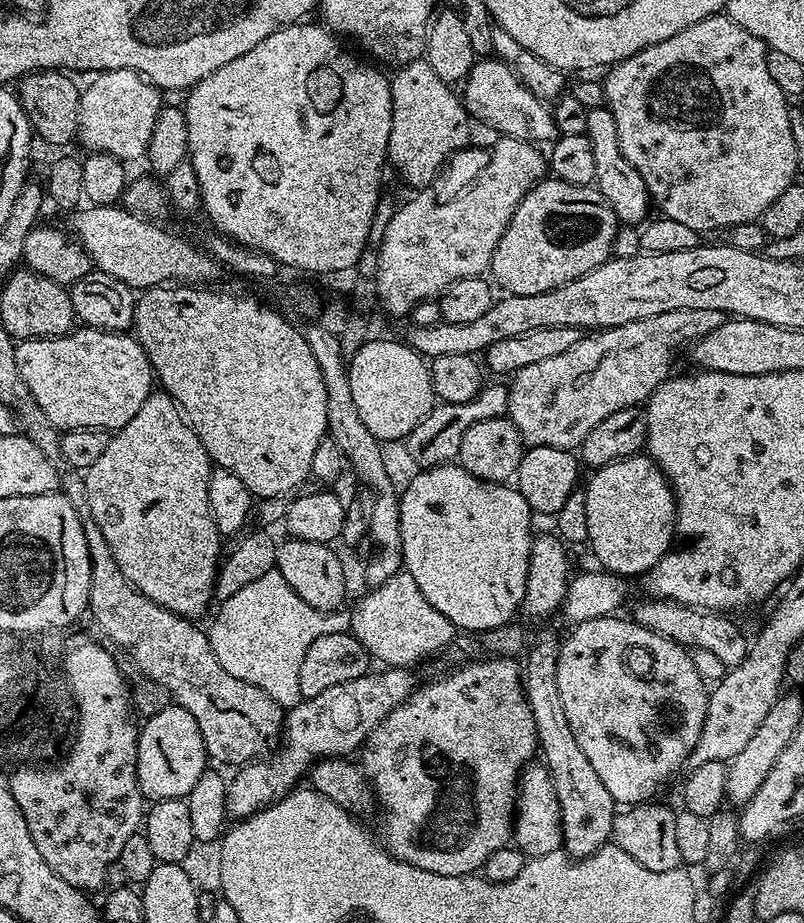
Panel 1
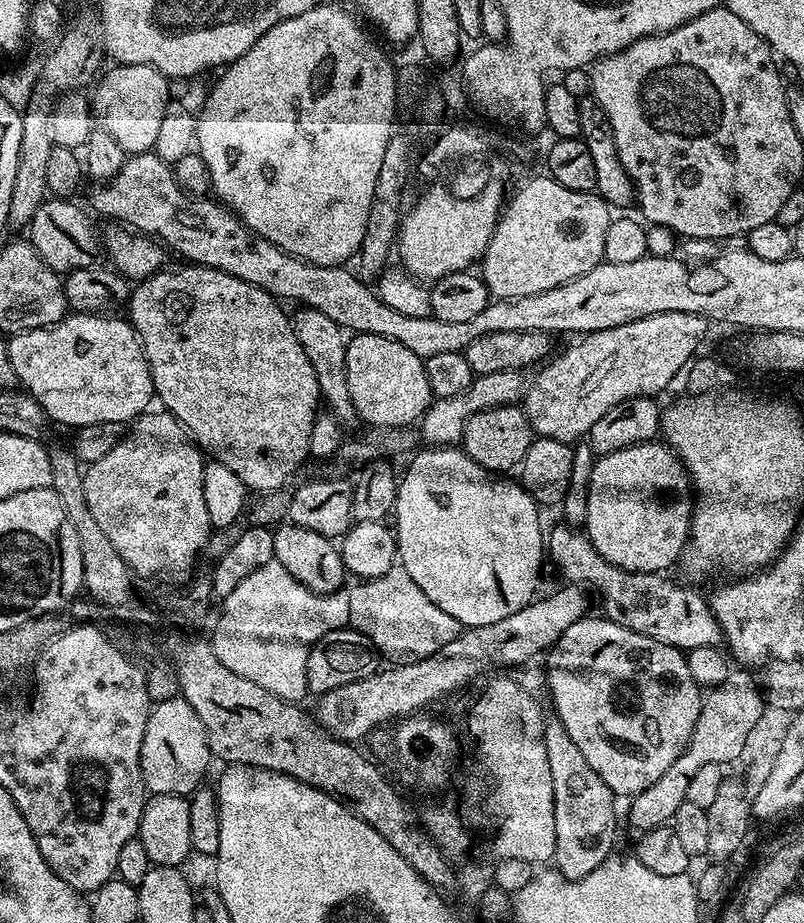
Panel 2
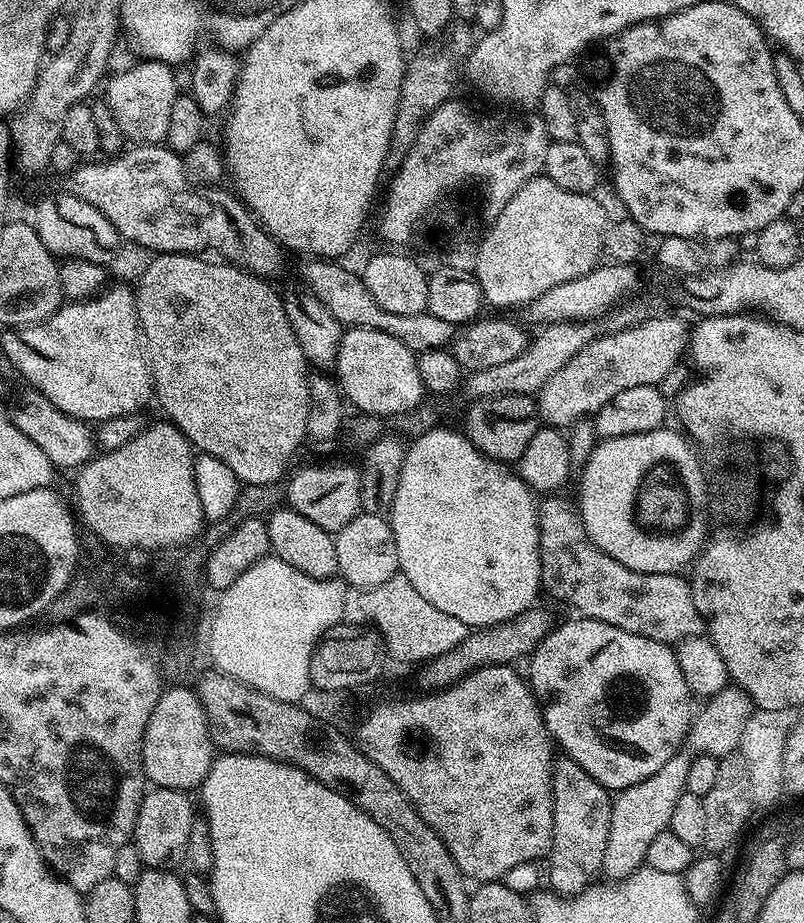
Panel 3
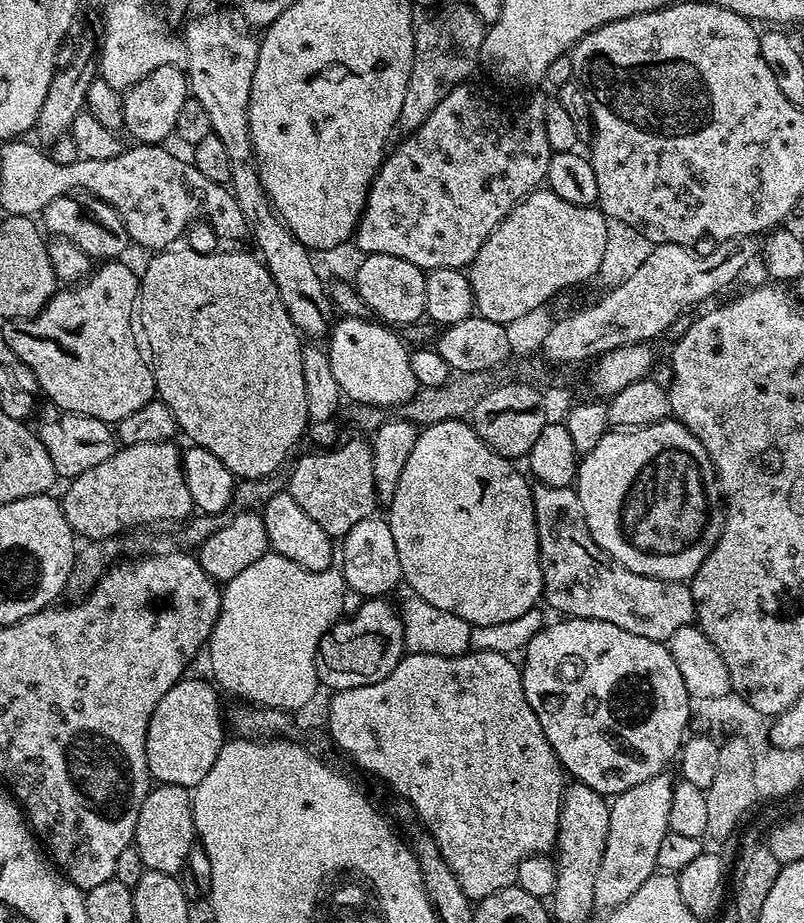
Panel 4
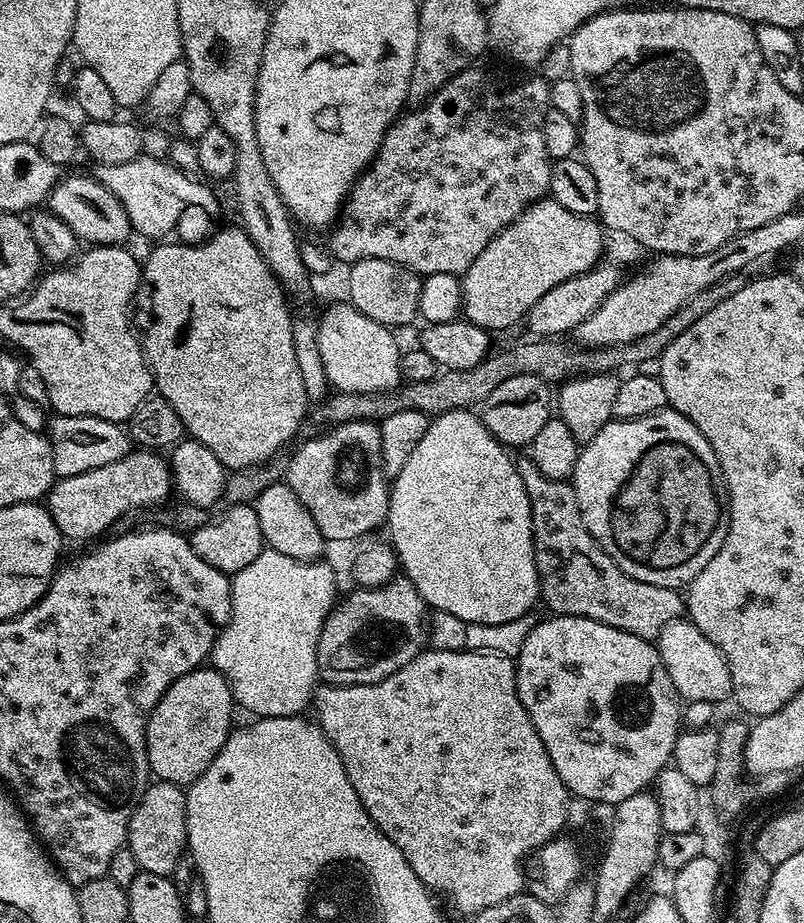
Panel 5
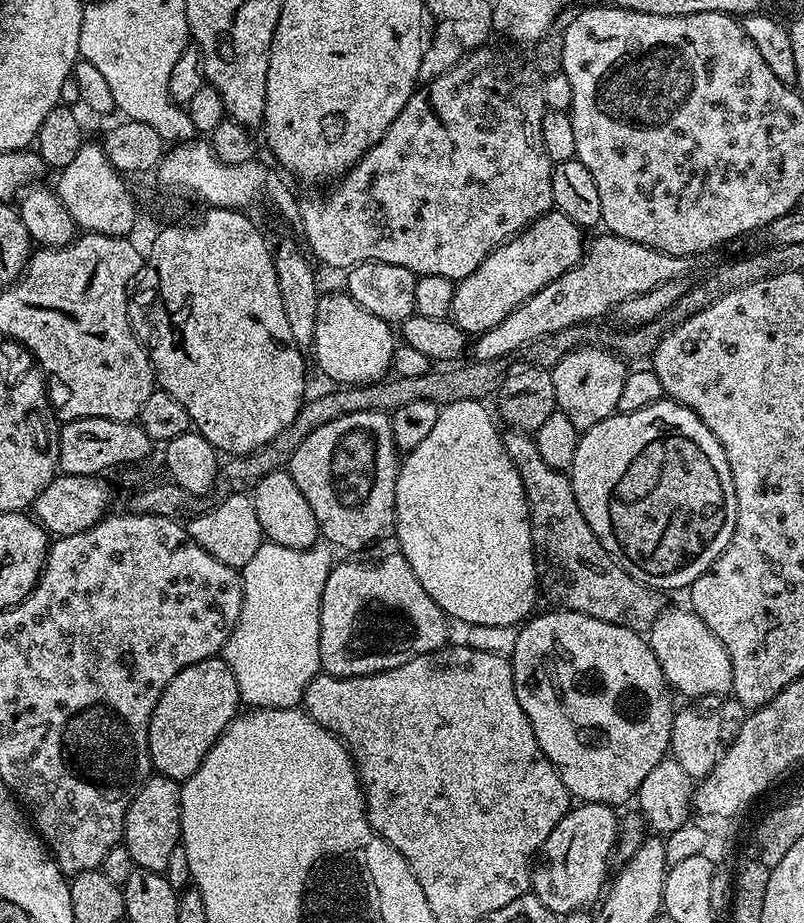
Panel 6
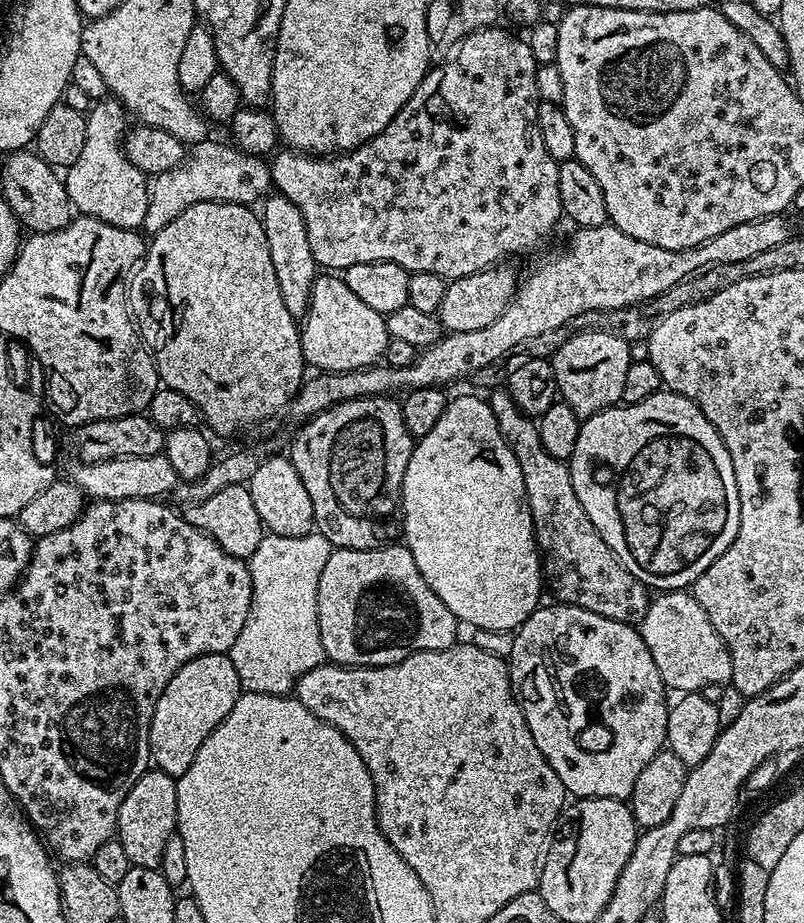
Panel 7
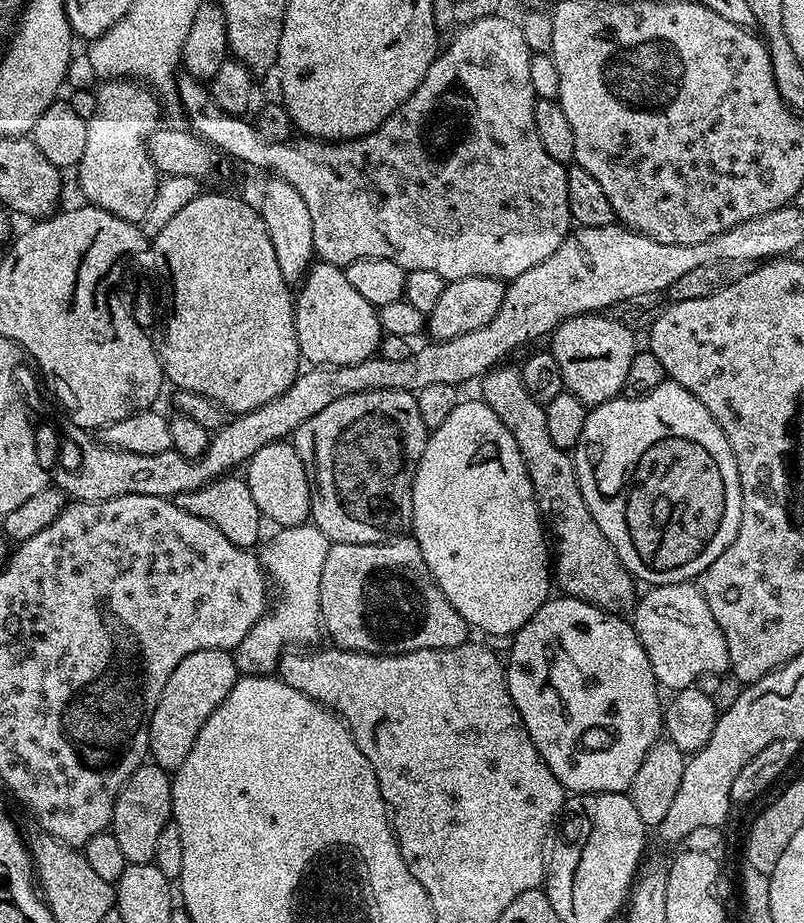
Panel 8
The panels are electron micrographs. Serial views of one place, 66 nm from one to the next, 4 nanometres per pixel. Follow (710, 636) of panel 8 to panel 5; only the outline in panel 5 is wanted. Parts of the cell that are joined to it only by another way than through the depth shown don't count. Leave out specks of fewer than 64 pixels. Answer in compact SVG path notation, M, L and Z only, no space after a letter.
M681 618L666 625L660 635L654 641L656 649L660 652L662 666L666 666L666 674L670 674L670 682L674 682L674 690L681 701L692 704L716 704L719 700L728 700L732 695L732 683L730 682L730 666L726 658L720 652L720 648L698 626L694 626L691 620Z

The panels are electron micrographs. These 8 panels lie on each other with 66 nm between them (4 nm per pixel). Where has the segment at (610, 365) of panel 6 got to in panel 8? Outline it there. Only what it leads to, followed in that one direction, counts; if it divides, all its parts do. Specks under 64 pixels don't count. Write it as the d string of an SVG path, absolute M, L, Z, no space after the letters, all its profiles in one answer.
M581 314L563 320L550 333L550 351L558 362L558 370L562 370L562 382L567 392L574 394L583 404L595 406L608 400L615 400L623 393L626 374L630 371L630 362L636 356L634 350L634 332L622 322L614 322L606 314Z

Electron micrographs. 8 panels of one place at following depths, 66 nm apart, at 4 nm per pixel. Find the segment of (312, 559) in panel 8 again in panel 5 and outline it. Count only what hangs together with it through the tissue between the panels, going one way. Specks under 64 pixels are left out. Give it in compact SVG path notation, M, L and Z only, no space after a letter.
M265 547L263 552L258 554L258 558L254 558L254 562L250 562L250 566L246 566L246 570L238 570L231 577L232 582L232 613L230 614L230 618L226 622L226 626L220 629L220 634L216 638L216 644L212 647L212 655L210 657L211 667L217 668L219 672L226 678L226 682L230 686L230 690L232 691L232 699L235 701L237 705L240 704L245 708L248 712L253 712L251 715L256 718L263 718L265 716L299 716L305 710L304 707L309 707L310 701L313 699L314 693L318 687L318 658L316 657L316 651L318 650L318 638L322 634L322 626L326 622L326 618L331 614L334 605L337 603L338 595L336 596L336 572L331 568L330 565L324 564L325 561L323 559L318 560L299 560L298 558L286 558L286 554L278 554L278 550L274 550L270 547Z

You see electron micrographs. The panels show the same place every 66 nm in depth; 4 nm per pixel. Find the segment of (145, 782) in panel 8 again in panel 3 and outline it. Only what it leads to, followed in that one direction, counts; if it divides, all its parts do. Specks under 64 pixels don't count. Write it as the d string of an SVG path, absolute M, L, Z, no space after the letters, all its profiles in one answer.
M153 787L145 791L131 838L145 869L176 870L179 864L187 861L192 823L198 818L197 813L192 813L192 800L188 796L191 795L187 791L179 792L173 788Z

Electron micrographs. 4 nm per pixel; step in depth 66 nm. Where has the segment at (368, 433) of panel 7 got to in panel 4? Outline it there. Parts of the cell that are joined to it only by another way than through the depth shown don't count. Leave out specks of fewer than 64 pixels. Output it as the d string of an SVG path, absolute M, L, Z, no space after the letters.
M367 439L348 440L337 443L327 450L312 450L292 468L292 477L286 480L286 490L333 538L343 538L352 526L371 517L378 508L374 490L374 458L372 446Z

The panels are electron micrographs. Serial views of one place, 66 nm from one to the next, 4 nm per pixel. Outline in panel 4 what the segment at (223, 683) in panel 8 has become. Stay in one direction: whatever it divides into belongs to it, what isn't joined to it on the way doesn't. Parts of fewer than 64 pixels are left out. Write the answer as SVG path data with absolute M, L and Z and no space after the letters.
M181 678L174 686L170 686L170 690L166 690L166 695L162 697L162 702L154 706L154 714L146 730L146 762L148 772L156 784L173 784L191 790L201 784L202 778L211 776L214 762L220 758L220 753L225 751L226 720L222 712L220 716L220 700L216 697L217 689L207 679L206 681L188 679Z

